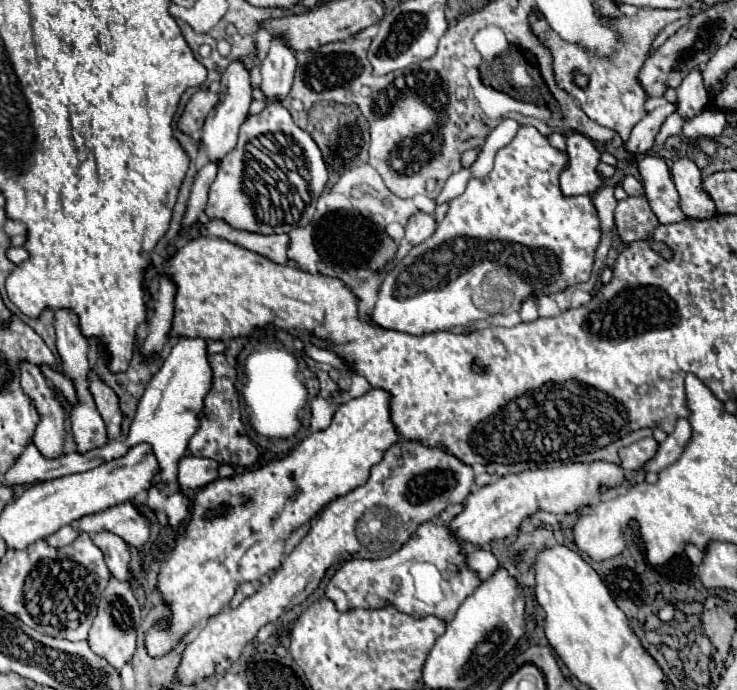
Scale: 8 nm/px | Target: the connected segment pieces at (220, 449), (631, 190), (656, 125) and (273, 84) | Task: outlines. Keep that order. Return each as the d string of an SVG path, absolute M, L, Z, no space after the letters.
M223 353L209 355L209 365L213 369L213 385L211 391L205 397L205 409L201 415L201 425L197 433L189 441L189 451L195 457L209 457L217 461L219 465L235 465L235 467L251 467L259 453L257 447L251 443L243 423L241 423L241 413L239 413L239 399L235 391L235 367L227 363Z
M631 175L625 176L622 181L622 187L627 191L627 195L643 195L643 193L645 193L645 189L643 189L641 181L638 181Z
M663 101L659 107L655 107L653 111L649 111L631 131L631 137L629 141L625 143L625 149L633 155L639 155L639 153L647 153L653 143L655 143L655 135L659 133L663 121L677 111L677 103L673 101Z
M273 35L271 39L271 49L267 53L267 57L261 61L261 89L265 93L265 97L269 99L269 103L279 97L283 99L291 85L293 85L293 75L295 75L295 67L297 67L297 59L295 59L295 51L285 43L283 37Z

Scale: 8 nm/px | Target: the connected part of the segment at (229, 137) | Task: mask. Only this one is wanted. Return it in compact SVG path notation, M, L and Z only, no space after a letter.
M235 59L221 77L221 89L219 89L219 103L211 109L211 113L205 119L203 135L201 135L201 147L205 149L207 157L211 161L221 161L237 143L239 127L249 115L249 105L253 101L253 89L251 89L251 75L245 67L243 59Z

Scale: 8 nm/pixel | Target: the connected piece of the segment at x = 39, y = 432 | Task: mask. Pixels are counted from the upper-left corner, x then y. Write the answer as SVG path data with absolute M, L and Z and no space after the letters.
M19 363L19 371L21 389L39 413L39 423L33 441L41 455L45 455L45 459L57 459L65 455L65 411L35 363Z

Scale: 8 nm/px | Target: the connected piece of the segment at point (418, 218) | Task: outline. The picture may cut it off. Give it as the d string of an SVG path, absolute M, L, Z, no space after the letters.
M417 211L415 215L411 215L409 223L405 227L407 233L405 233L403 241L399 243L399 251L395 255L395 263L399 263L411 251L411 247L415 247L415 245L423 243L427 237L431 237L435 227L437 227L437 221L435 221L435 217L431 213Z

